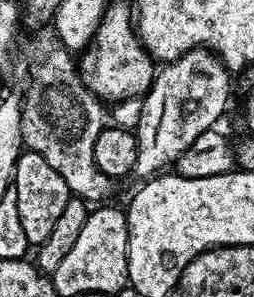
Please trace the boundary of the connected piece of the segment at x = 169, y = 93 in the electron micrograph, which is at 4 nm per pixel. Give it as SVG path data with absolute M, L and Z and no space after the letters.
M195 48L191 52L186 52L181 58L164 63L156 71L151 89L142 97L143 109L137 129L139 153L133 174L139 178L150 178L170 169L167 167L170 164L172 167L179 156L185 154L185 150L189 150L189 146L193 146L197 138L201 138L201 134L212 131L227 108L227 99L231 96L231 84L233 88L232 77L225 71L223 64L214 52L205 48Z

